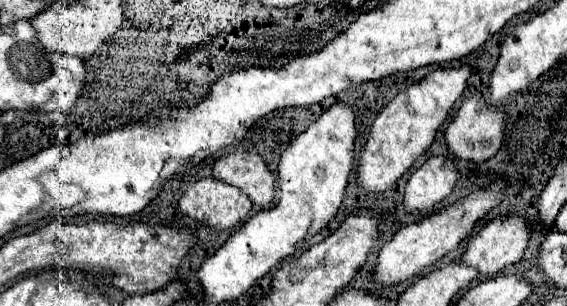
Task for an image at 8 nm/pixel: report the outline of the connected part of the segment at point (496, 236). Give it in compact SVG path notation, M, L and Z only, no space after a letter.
M497 216L497 218L489 220L485 226L481 226L479 232L469 240L465 252L461 254L461 262L475 268L477 274L483 278L495 276L503 268L507 268L507 266L511 266L523 258L523 250L527 246L527 240L529 240L529 230L527 230L527 224L523 218L519 218L519 216Z

